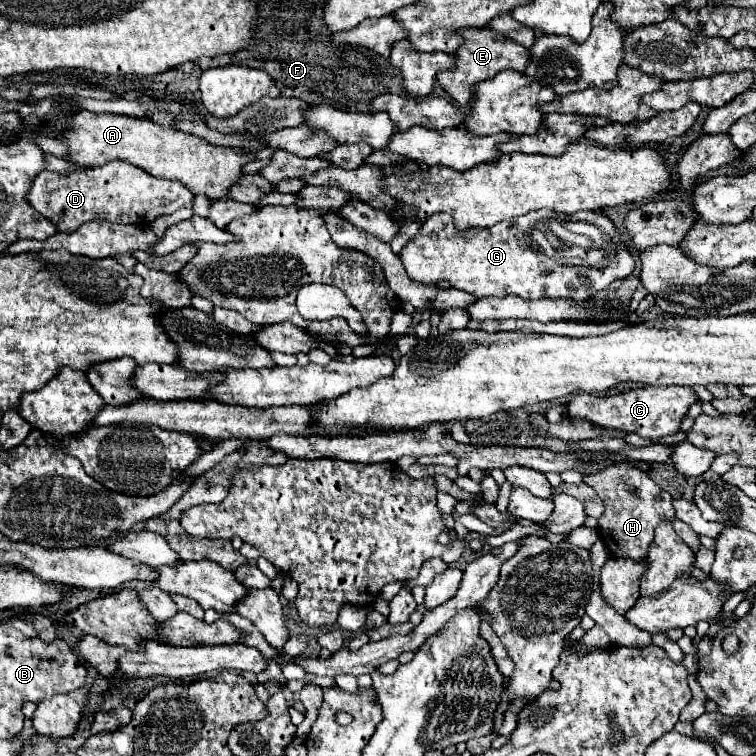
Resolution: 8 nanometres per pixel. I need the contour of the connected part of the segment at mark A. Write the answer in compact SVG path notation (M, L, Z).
M79 111L73 117L71 129L61 139L69 145L69 161L75 161L83 167L99 167L113 159L129 161L147 173L153 173L153 177L181 181L193 195L207 195L209 199L227 197L227 189L241 175L241 165L251 161L247 155L237 155L229 147L215 147L191 133L165 129L149 119L113 113Z

